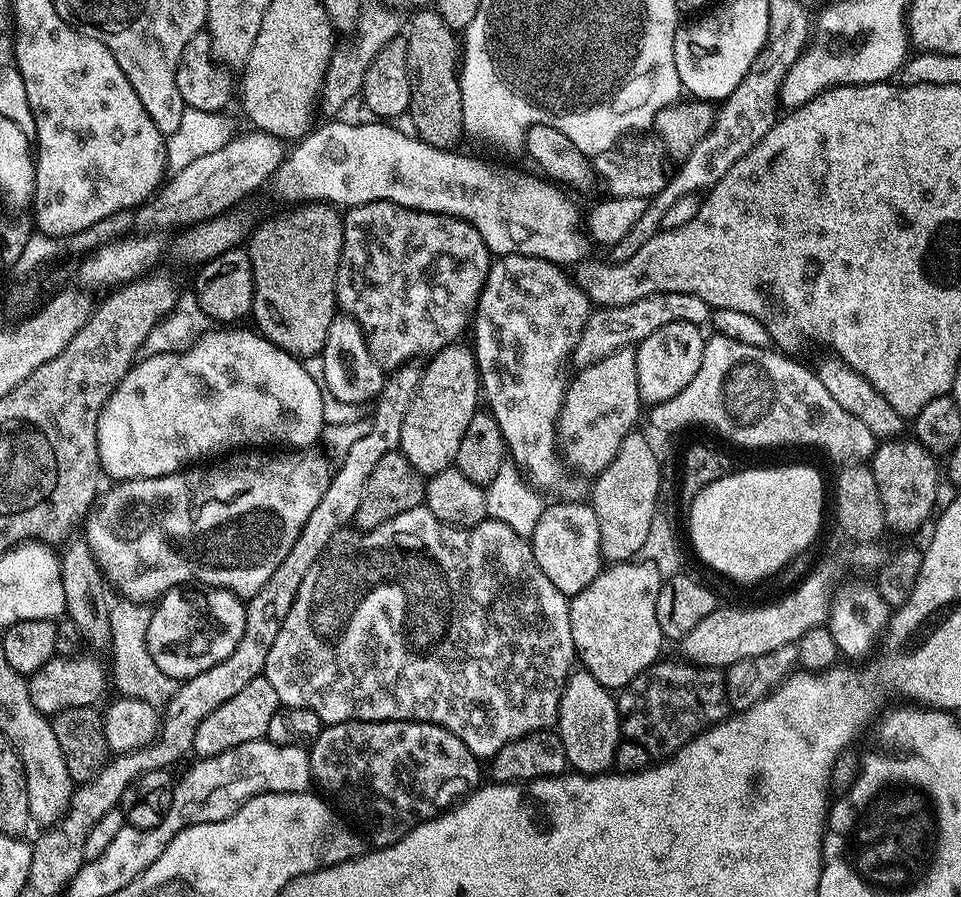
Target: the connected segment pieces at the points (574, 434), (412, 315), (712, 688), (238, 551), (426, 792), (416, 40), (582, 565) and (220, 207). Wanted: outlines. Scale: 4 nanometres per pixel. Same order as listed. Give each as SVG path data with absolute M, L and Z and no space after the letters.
M635 347L619 348L606 358L579 369L571 377L556 423L563 457L582 472L599 474L618 454L618 446L637 427L642 401L638 390Z
M379 200L363 204L357 208L349 208L343 213L344 217L344 241L342 242L342 254L340 255L340 265L338 266L338 278L336 279L336 303L345 313L351 314L360 328L364 331L366 346L370 354L379 362L380 367L385 370L400 367L401 364L413 361L422 352L435 354L441 352L448 344L455 344L461 339L464 327L469 327L473 319L476 303L480 297L482 286L488 277L488 266L490 263L490 253L486 242L482 242L482 234L474 230L472 224L467 224L465 220L460 220L456 216L447 216L441 212L423 212L414 210L406 206L398 206L389 200Z
M661 658L638 678L619 689L616 709L620 715L620 730L625 740L638 742L653 758L672 756L706 728L720 723L730 712L728 681L719 668L706 668L687 659Z
M240 450L219 462L209 463L207 466L189 466L182 472L166 474L158 478L137 476L135 480L121 480L113 483L112 489L108 493L105 491L99 497L98 503L86 517L88 545L94 558L100 563L100 571L104 573L105 581L113 589L116 587L123 599L143 602L155 601L170 589L188 586L193 582L208 588L224 588L241 598L253 596L258 590L262 590L266 578L270 578L270 574L274 574L274 570L278 570L278 562L282 562L282 558L286 558L286 554L290 554L290 546L294 546L298 534L302 534L302 526L306 524L306 518L310 518L314 506L318 506L318 498L322 498L330 475L330 468L327 468L315 456L315 451L284 450L281 451L284 452L281 456L271 456L268 452L271 451Z
M351 720L329 724L321 727L318 738L310 745L308 757L315 787L363 833L367 843L376 850L389 848L407 832L422 822L433 820L482 784L481 761L465 746L462 738L437 724L423 724L417 720Z
M425 6L411 13L412 21L408 24L406 39L408 49L406 50L406 62L410 74L410 106L407 115L412 116L412 124L415 135L425 140L430 146L451 149L458 143L460 136L465 135L464 115L462 114L462 90L460 89L460 77L458 69L462 63L462 44L457 33L453 32L446 22L431 7Z
M559 502L550 503L543 509L541 518L530 537L534 562L538 562L538 570L558 586L558 590L569 598L578 595L602 570L600 555L600 535L598 534L598 518L594 514L591 503Z
M248 130L245 136L237 134L232 137L230 142L226 142L226 146L222 146L222 150L214 150L214 154L202 154L202 158L190 162L190 166L175 173L171 177L173 180L170 181L171 179L169 179L150 202L140 205L136 213L136 223L144 230L164 230L160 228L176 228L182 224L188 224L184 226L197 226L223 217L227 213L224 212L227 208L234 207L239 200L244 200L251 192L258 191L263 184L265 187L278 170L285 155L285 141L279 140L276 136L259 130Z

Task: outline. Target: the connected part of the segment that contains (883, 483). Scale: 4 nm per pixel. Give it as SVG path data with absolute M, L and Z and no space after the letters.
M884 438L877 443L876 451L872 453L870 457L870 467L872 473L874 474L874 482L878 482L878 494L882 494L882 510L884 511L884 522L889 529L892 528L896 532L912 532L915 528L920 528L924 523L931 521L933 519L934 513L937 511L936 508L936 495L940 492L940 476L942 480L942 468L936 465L937 457L930 450L926 450L926 446L922 446L919 440L915 438L909 438L909 440L904 440L905 438Z

